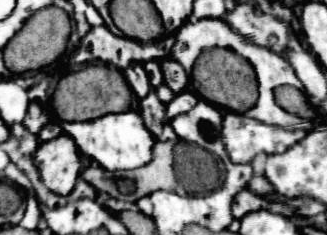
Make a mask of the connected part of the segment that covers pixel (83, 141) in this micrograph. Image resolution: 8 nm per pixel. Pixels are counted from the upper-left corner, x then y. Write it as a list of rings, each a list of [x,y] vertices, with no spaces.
[[[128,109],[124,113],[108,113],[94,121],[82,121],[82,123],[58,123],[66,135],[70,135],[78,147],[78,151],[90,159],[94,159],[102,169],[106,171],[118,171],[118,169],[136,169],[146,165],[152,159],[152,145],[154,137],[144,127],[144,121],[138,111]]]

